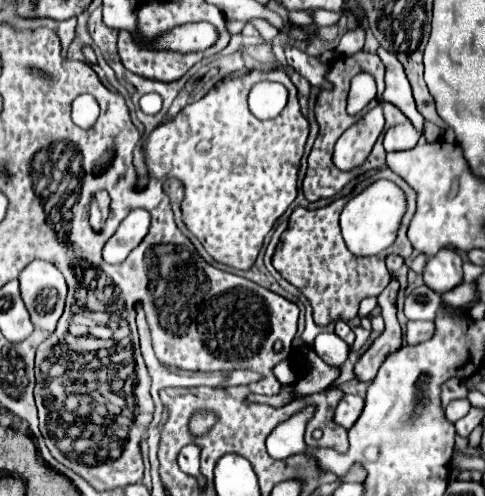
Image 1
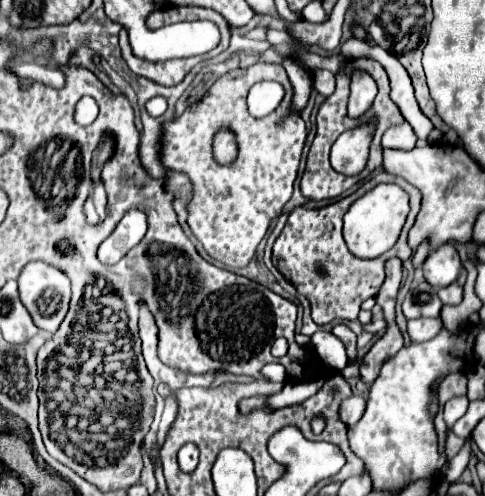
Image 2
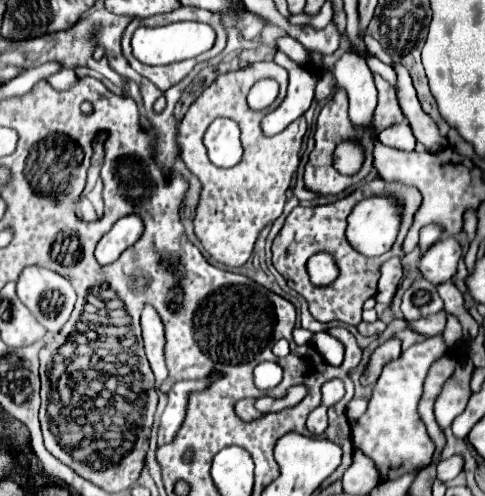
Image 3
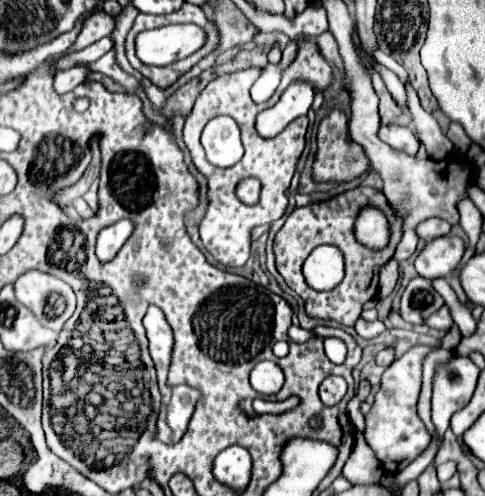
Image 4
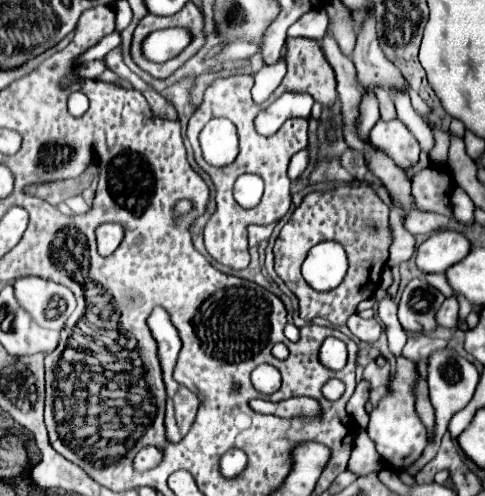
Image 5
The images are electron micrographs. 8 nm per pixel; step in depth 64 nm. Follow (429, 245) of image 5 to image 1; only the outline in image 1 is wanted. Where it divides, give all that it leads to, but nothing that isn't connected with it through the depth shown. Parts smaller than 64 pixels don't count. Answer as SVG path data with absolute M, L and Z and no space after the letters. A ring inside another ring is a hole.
M442 248L436 256L432 256L424 268L424 282L438 294L450 292L452 288L460 286L464 278L462 272L462 258L456 250Z

